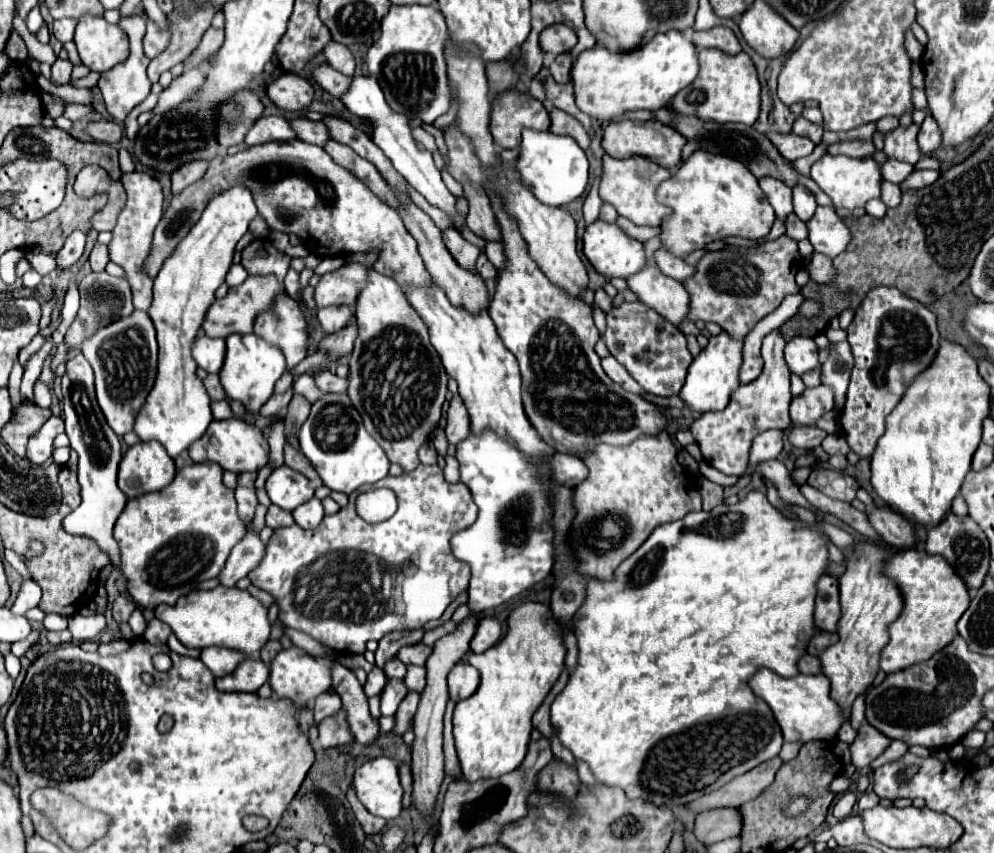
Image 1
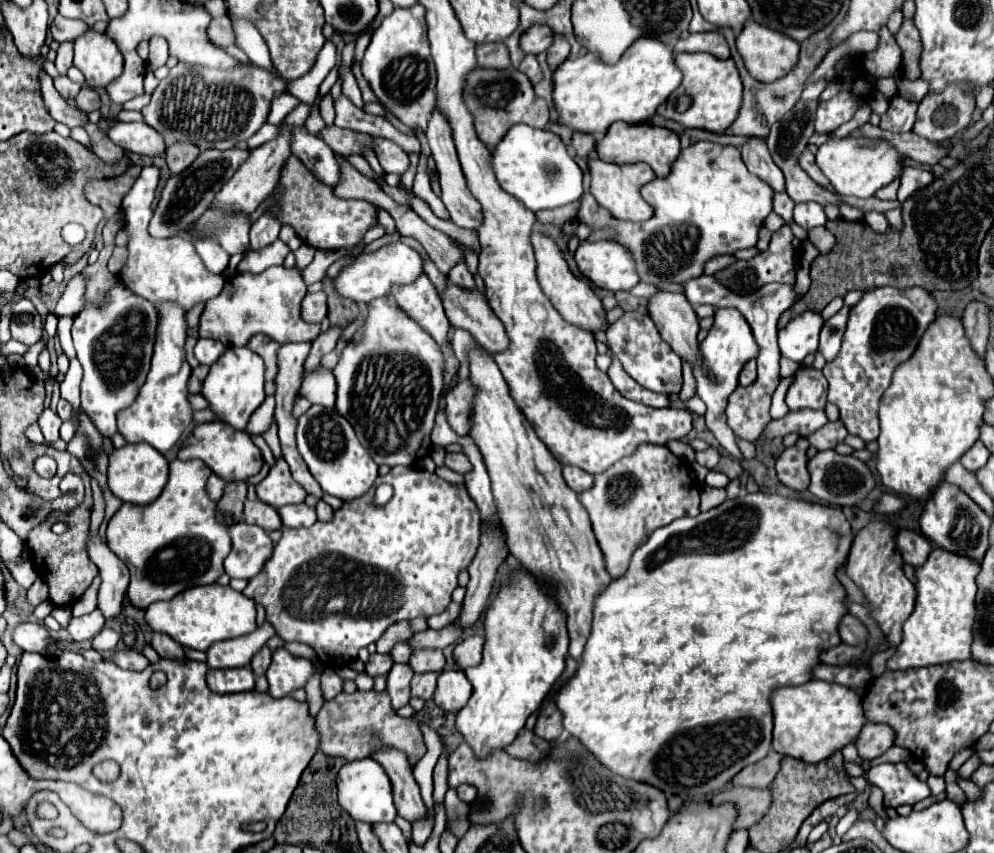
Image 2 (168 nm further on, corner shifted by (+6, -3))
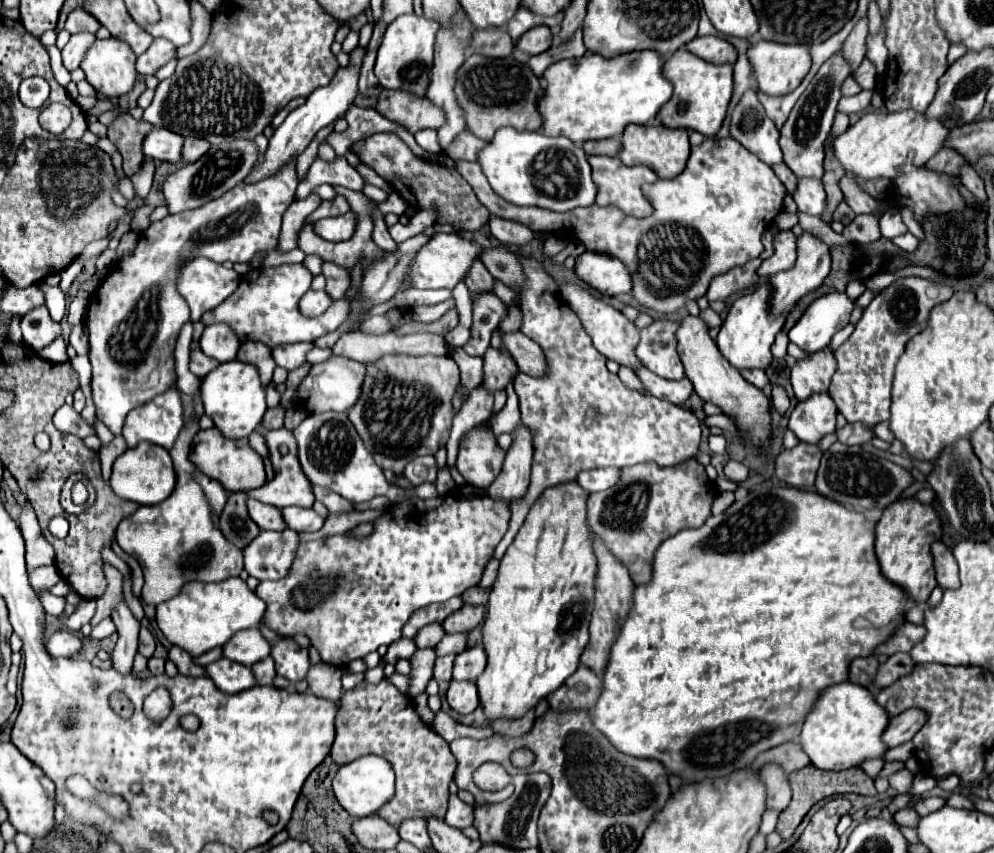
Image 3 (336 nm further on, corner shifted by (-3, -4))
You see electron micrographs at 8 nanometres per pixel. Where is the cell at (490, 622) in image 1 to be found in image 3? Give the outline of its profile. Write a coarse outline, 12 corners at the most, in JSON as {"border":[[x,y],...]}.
{"border":[[481,646],[465,648],[455,658],[453,678],[475,682],[487,666]]}

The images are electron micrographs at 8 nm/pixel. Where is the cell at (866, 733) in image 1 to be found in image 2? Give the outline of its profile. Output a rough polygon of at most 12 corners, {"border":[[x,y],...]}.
{"border":[[866,723],[856,749],[866,761],[894,745],[894,729]]}

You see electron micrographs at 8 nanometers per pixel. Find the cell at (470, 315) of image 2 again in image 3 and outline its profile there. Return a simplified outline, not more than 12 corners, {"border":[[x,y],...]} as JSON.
{"border":[[521,332],[501,340],[521,372],[545,374],[545,356]]}

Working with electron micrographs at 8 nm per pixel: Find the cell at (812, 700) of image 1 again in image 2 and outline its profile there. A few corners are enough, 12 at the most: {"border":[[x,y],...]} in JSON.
{"border":[[812,679],[772,695],[772,749],[820,763],[866,725],[860,697]]}

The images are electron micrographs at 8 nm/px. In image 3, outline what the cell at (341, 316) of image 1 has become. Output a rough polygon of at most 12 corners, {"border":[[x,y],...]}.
{"border":[[309,290],[299,302],[303,316],[321,316],[333,300]]}

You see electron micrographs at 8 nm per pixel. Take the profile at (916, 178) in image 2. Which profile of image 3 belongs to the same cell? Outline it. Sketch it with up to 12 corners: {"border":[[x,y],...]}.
{"border":[[941,148],[925,166],[933,172],[955,176],[965,160]]}

